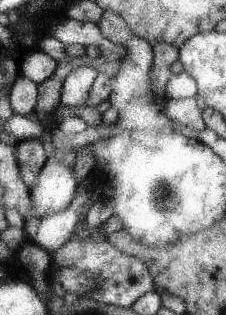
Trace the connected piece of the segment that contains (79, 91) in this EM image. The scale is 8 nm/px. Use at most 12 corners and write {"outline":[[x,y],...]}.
{"outline":[[80,58],[62,87],[65,106],[86,105],[99,73]]}

